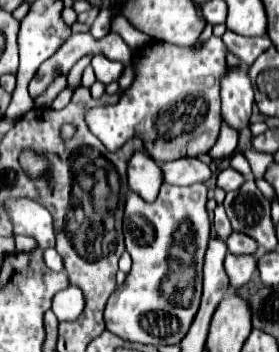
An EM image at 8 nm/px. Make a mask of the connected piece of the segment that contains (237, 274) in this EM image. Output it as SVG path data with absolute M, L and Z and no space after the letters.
M228 253L224 259L224 269L228 273L228 281L230 287L238 289L242 285L246 285L252 277L252 273L256 271L256 257L252 255L232 255Z

